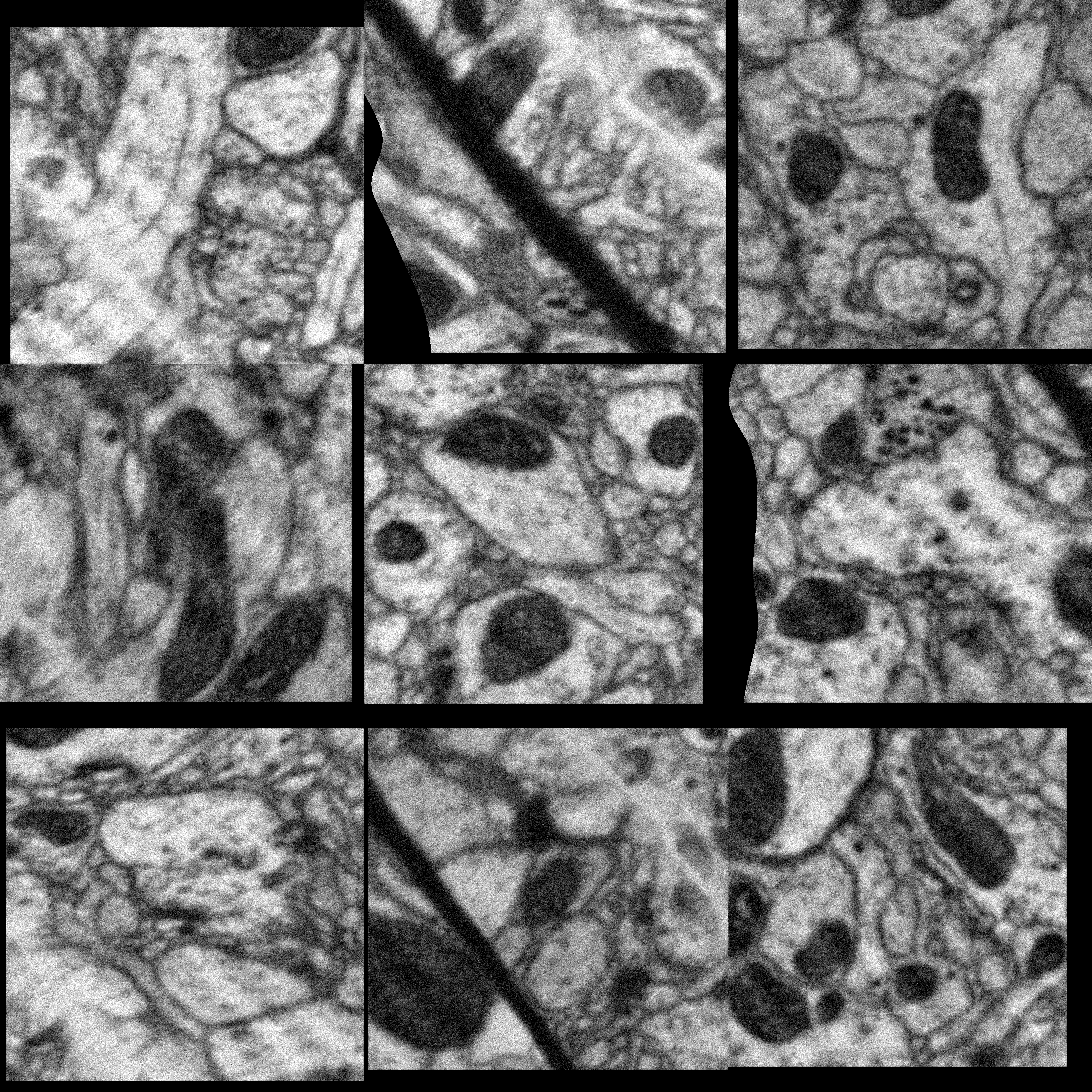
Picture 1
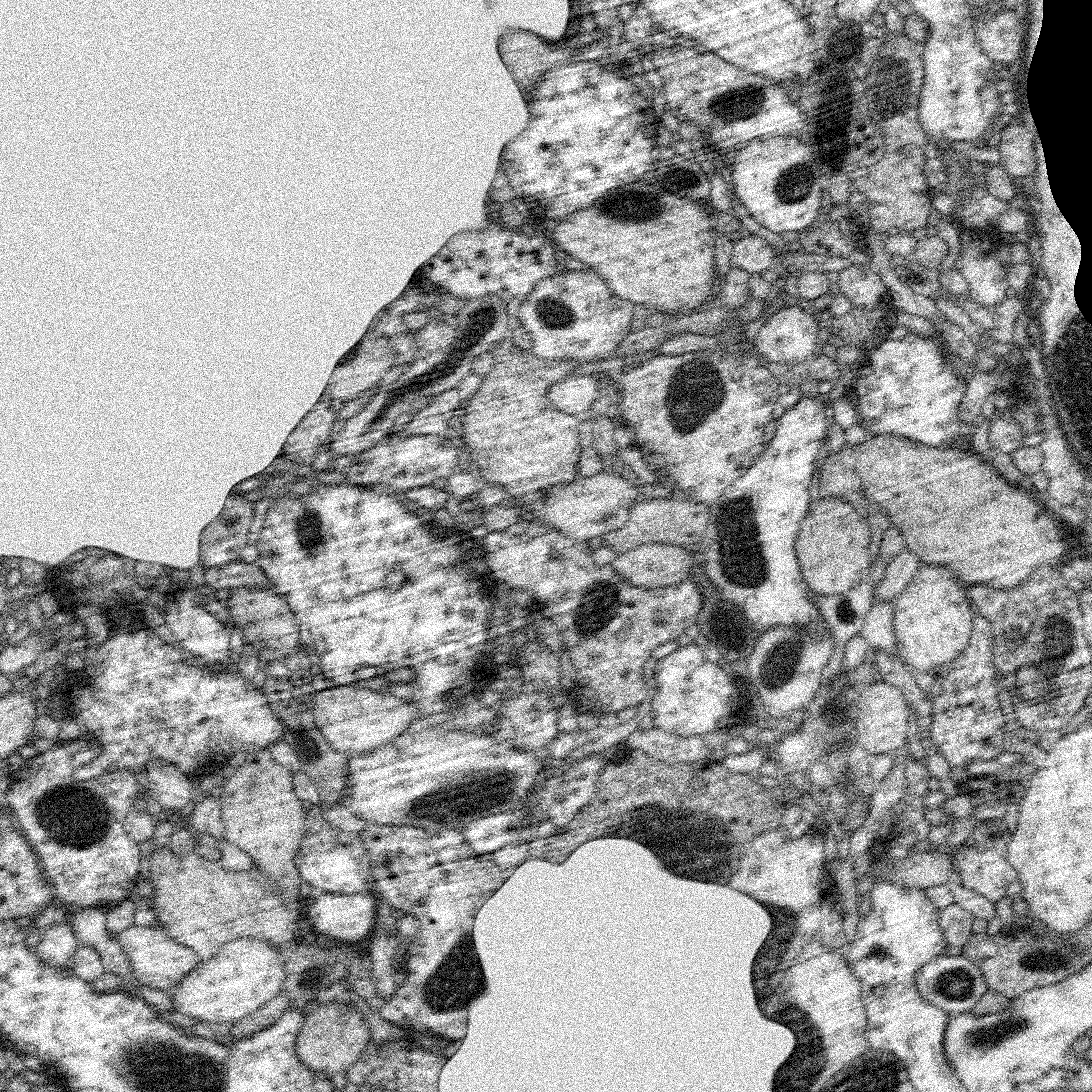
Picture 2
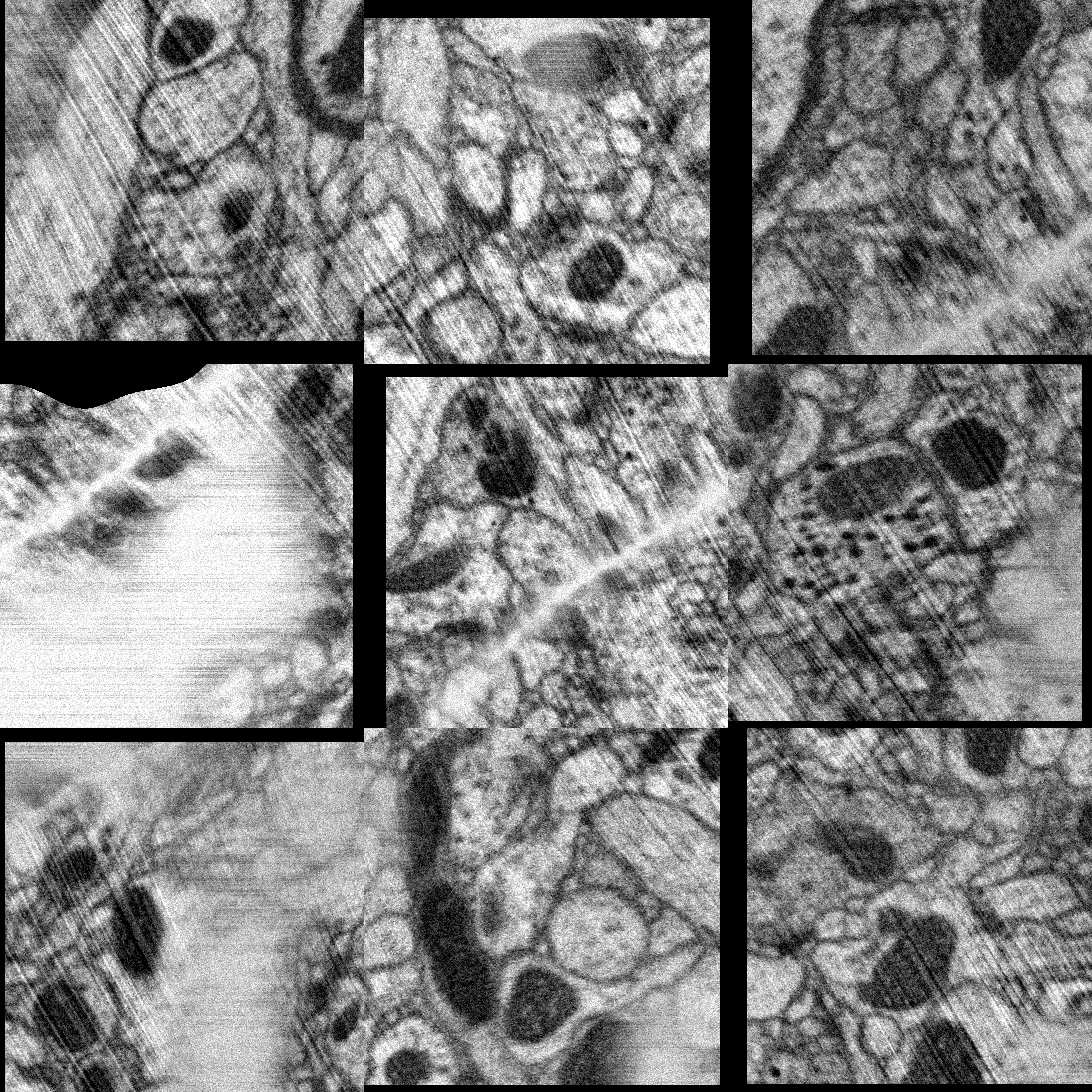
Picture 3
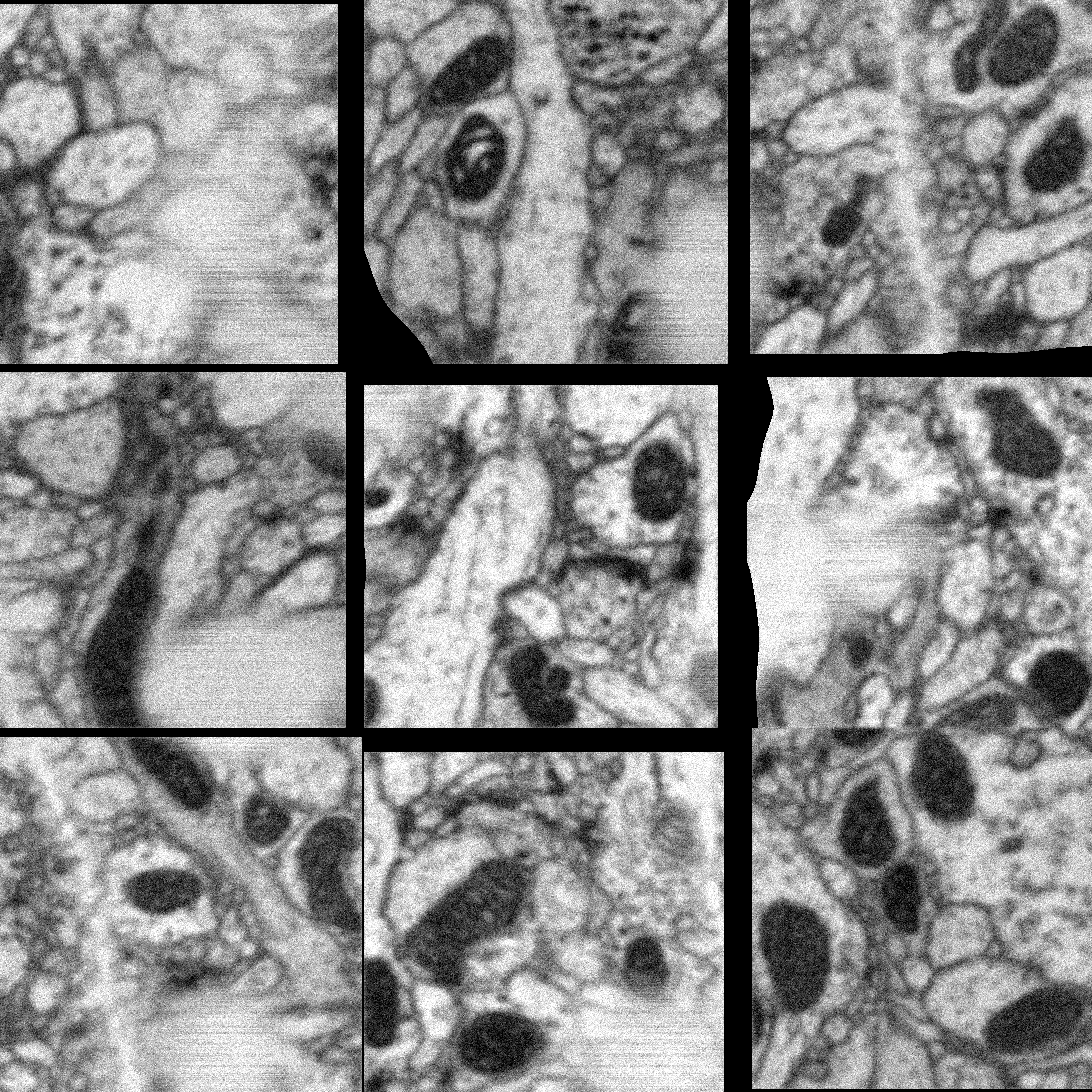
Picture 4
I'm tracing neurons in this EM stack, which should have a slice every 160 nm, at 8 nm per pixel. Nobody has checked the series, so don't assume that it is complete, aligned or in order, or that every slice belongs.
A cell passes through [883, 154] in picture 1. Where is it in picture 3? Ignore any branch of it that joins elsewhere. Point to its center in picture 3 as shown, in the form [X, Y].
[385, 942]

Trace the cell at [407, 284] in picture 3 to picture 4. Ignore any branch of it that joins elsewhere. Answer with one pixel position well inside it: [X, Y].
[137, 211]

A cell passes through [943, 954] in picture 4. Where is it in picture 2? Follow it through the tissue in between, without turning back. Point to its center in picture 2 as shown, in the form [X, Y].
[354, 720]

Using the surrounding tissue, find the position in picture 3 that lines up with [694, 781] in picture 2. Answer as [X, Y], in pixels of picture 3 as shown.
[852, 790]

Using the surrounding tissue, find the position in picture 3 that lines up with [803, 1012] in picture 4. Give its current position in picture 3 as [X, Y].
[1051, 441]

